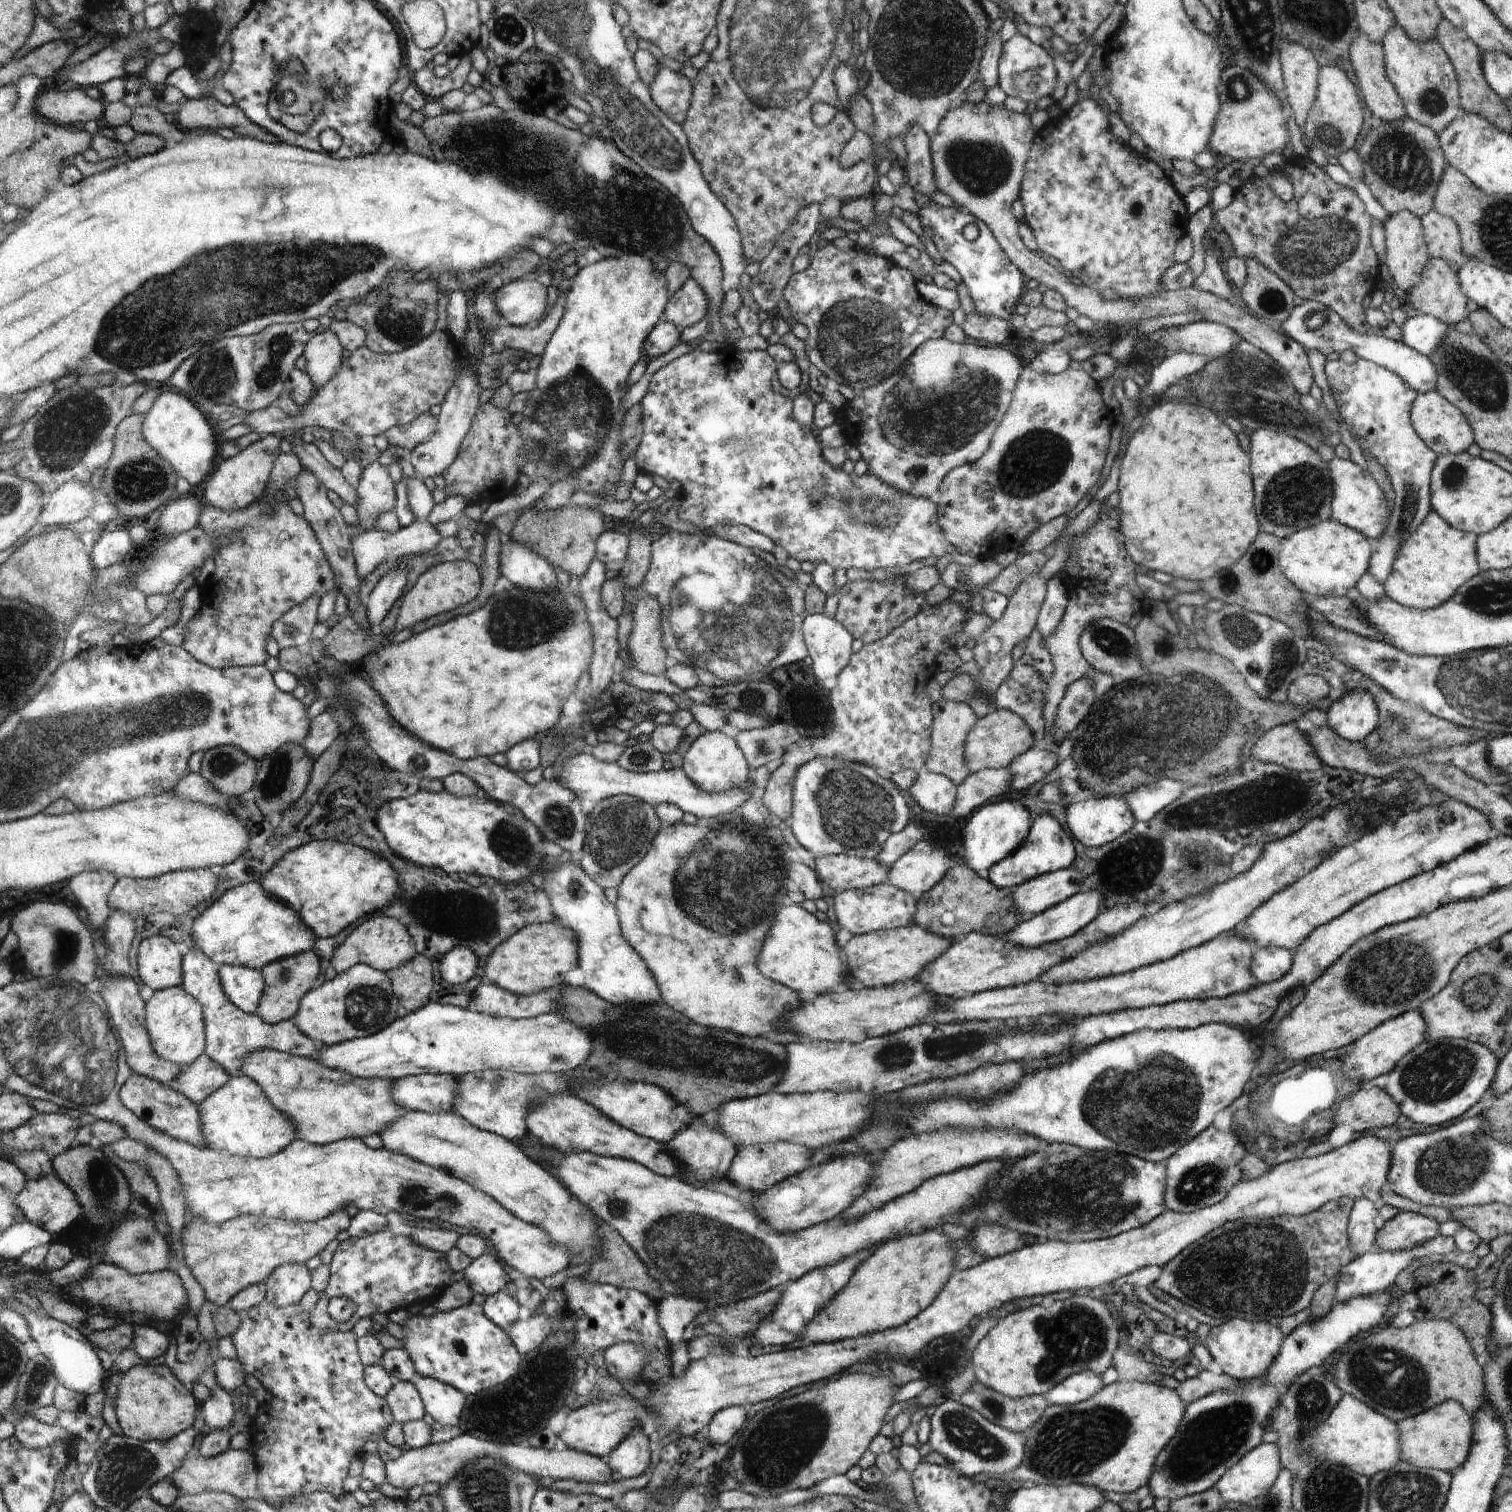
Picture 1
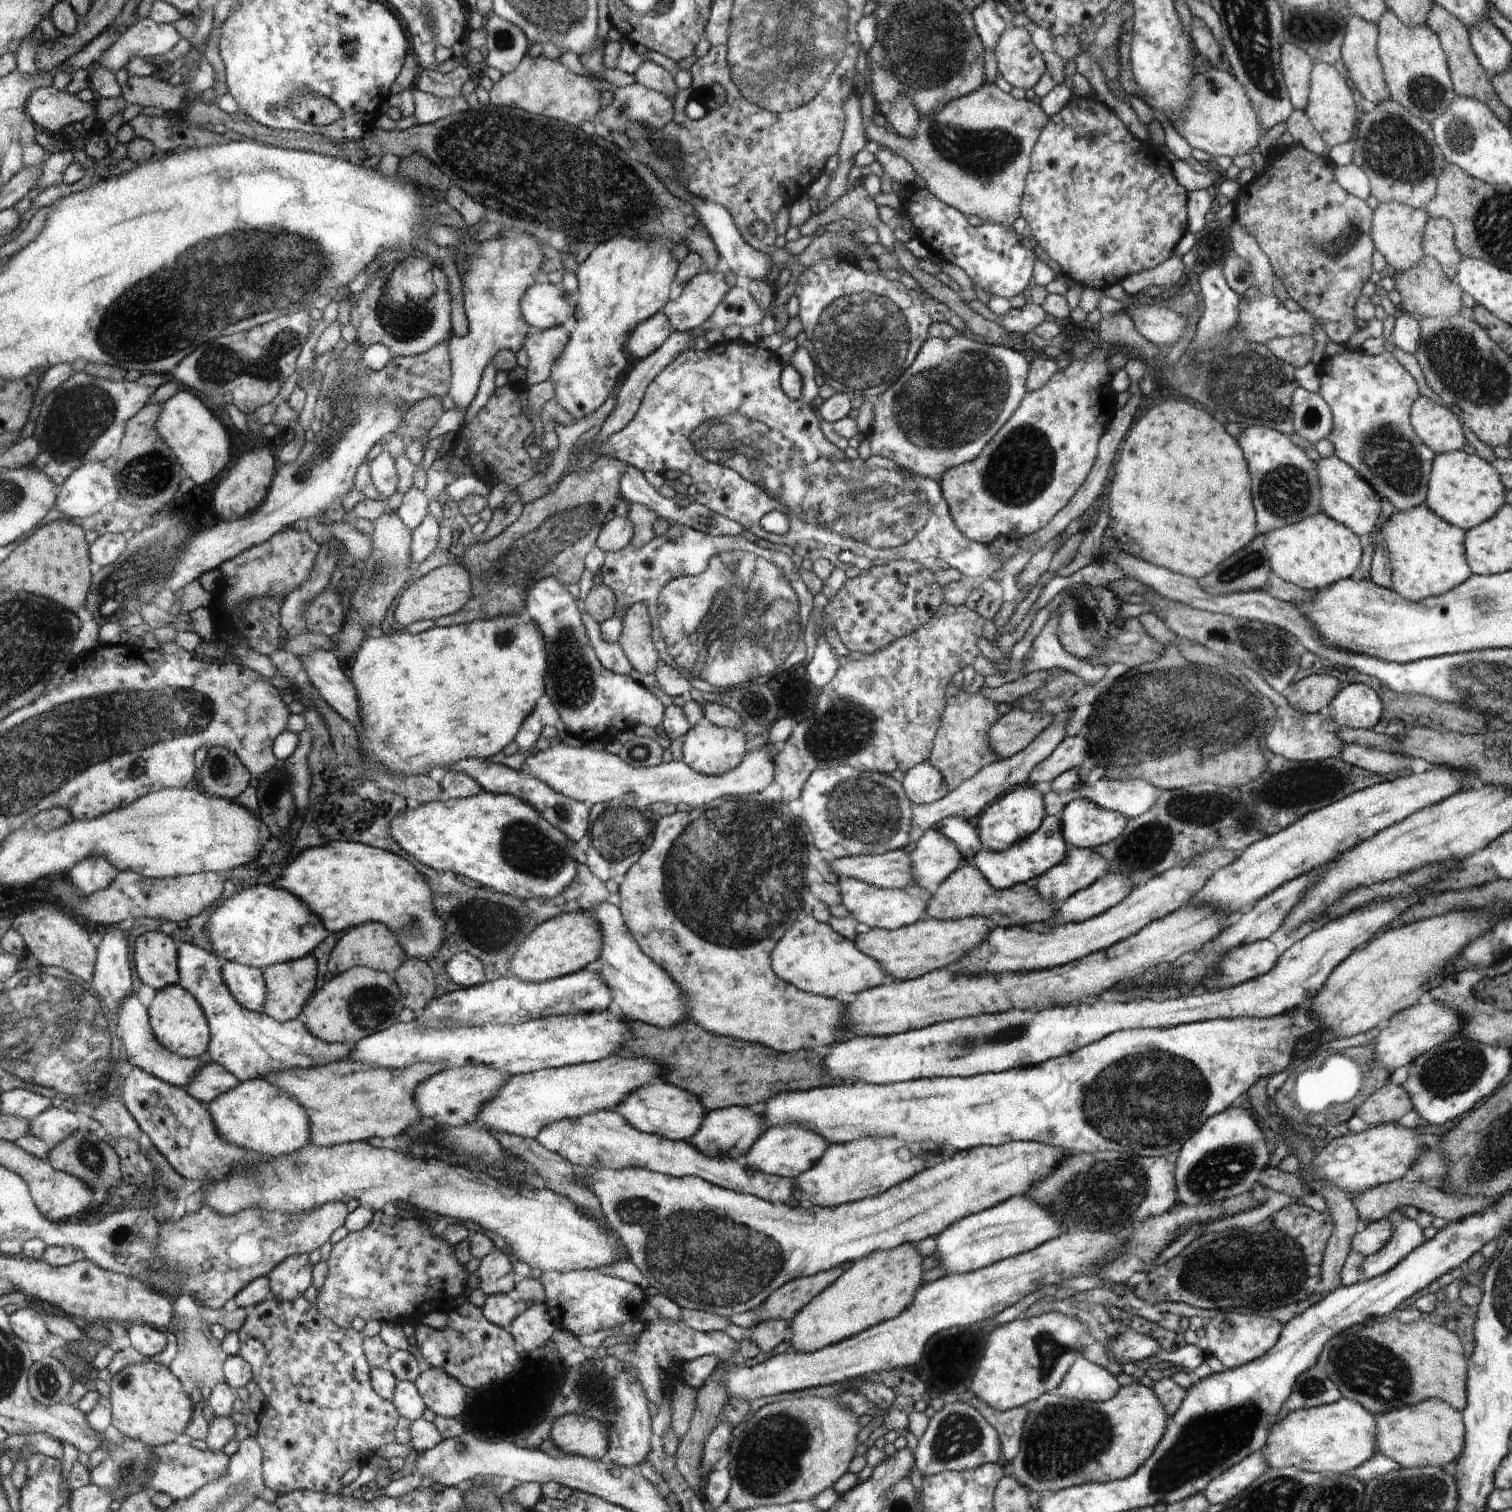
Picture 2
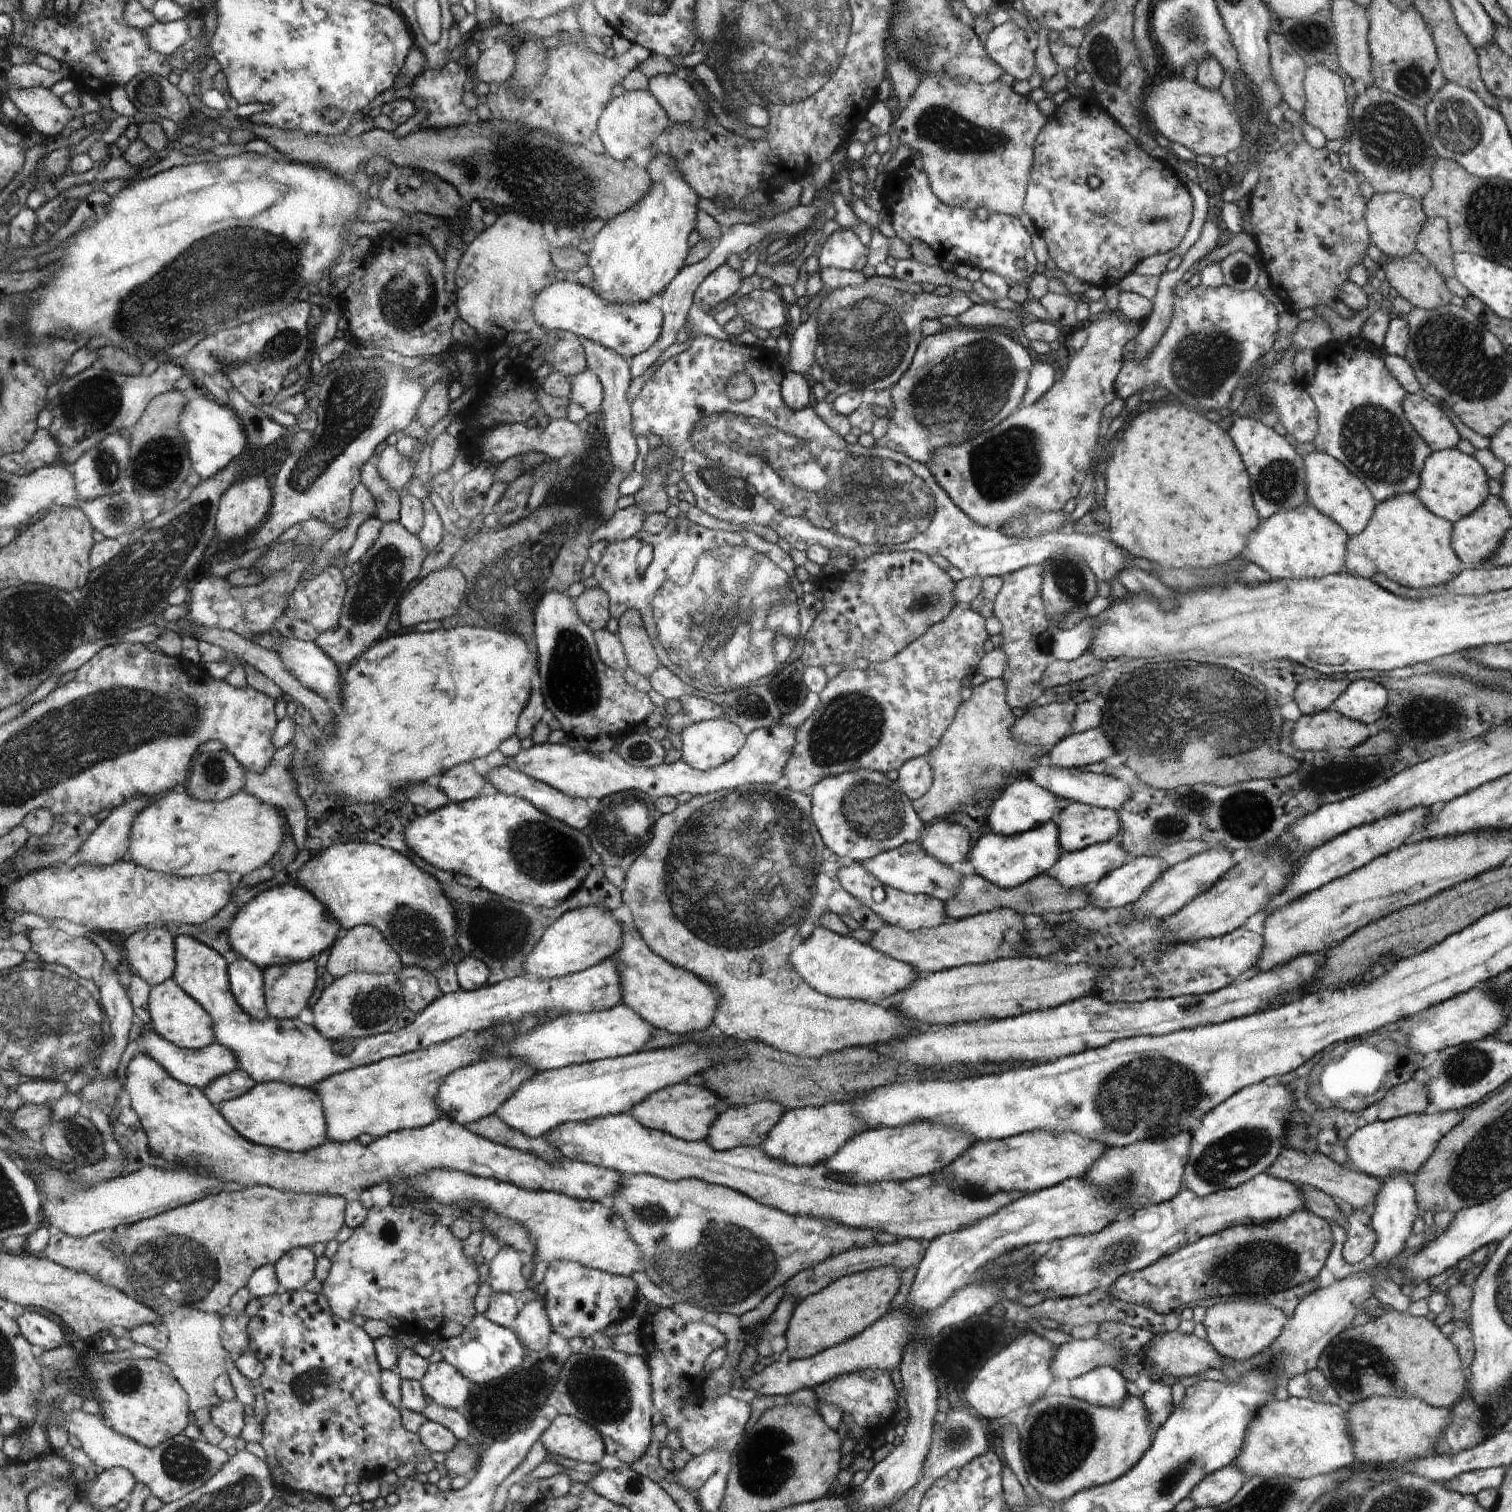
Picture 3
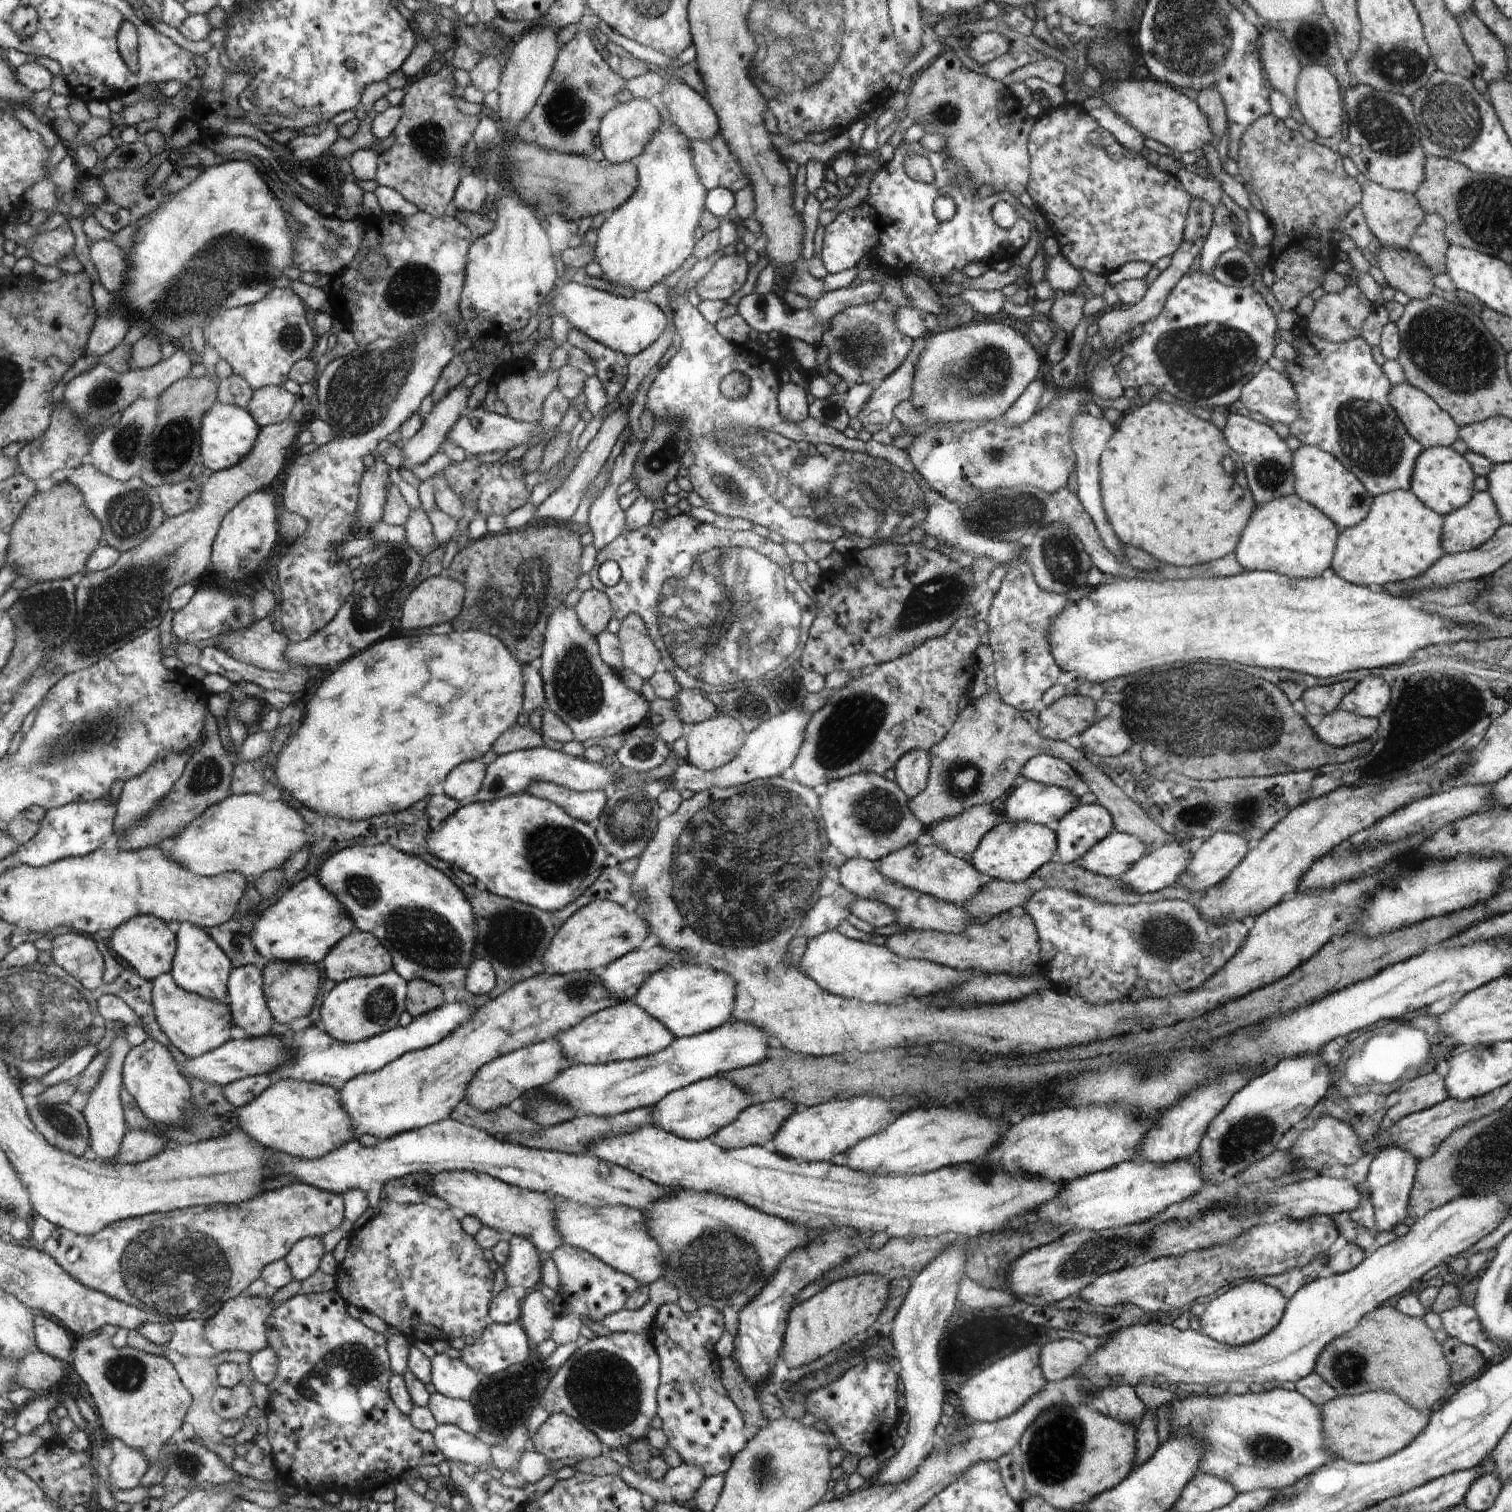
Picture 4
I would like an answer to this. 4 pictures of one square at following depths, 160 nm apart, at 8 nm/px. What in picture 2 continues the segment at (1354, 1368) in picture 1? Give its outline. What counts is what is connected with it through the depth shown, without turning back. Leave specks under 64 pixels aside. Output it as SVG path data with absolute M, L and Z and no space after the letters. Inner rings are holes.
M1392 1317L1340 1333L1330 1348L1325 1371L1342 1397L1359 1402L1374 1416L1426 1399L1443 1400L1462 1413L1467 1399L1467 1361L1459 1336L1446 1327L1424 1319L1401 1323Z

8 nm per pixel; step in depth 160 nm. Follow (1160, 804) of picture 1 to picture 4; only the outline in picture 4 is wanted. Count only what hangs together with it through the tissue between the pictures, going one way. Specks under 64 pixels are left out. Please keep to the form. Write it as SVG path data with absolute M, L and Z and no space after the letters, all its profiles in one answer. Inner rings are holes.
M1039 754L1032 758L1023 768L1024 778L1045 785L1078 789L1082 777L1073 766L1060 757Z

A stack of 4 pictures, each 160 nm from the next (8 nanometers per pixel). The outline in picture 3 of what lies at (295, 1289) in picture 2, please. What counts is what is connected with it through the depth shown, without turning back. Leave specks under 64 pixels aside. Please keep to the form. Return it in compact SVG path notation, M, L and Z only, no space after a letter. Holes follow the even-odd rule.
M293 1248L275 1264L275 1273L279 1284L282 1284L288 1291L302 1288L315 1277L316 1262L317 1259L311 1248Z

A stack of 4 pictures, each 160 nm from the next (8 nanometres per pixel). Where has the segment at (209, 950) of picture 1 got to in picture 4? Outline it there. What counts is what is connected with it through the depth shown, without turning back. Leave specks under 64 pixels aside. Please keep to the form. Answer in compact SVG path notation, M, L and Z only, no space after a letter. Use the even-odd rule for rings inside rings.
M310 875L292 886L280 900L265 910L261 918L255 921L251 939L256 950L268 961L317 963L322 962L334 949L340 939L346 938L355 930L355 921L351 919L347 908L324 885L317 875Z

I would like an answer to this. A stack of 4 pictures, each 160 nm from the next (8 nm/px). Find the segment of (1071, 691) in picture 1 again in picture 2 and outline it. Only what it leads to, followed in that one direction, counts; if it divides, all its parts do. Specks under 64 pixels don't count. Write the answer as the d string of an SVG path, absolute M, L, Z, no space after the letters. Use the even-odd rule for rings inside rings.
M1069 709L1064 713L1055 715L1055 719L1051 722L1051 725L1047 726L1038 734L1026 748L1023 748L1011 757L1000 759L984 767L978 774L972 776L971 779L968 779L966 782L960 784L959 787L951 790L949 794L944 795L942 799L937 800L935 803L914 805L911 818L911 840L916 842L926 829L935 826L935 824L938 824L940 820L944 820L947 816L960 815L973 821L978 818L985 807L992 804L994 800L998 798L999 794L1004 795L1010 792L1010 790L1014 788L1014 784L1020 786L1020 784L1027 782L1031 770L1037 764L1046 760L1066 736L1065 722L1070 711L1073 710Z

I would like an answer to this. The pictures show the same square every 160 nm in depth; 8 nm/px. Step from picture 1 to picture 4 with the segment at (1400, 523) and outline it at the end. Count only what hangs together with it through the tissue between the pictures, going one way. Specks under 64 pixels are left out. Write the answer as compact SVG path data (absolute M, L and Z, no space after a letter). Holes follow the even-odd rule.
M1297 327L1292 332L1295 334L1292 348L1296 348L1297 355L1293 361L1287 362L1284 374L1297 394L1299 415L1289 424L1291 435L1302 445L1321 448L1339 460L1373 497L1398 489L1408 491L1416 457L1424 448L1406 432L1401 418L1389 403L1393 386L1372 358L1371 346L1362 337L1333 343L1315 335L1309 328L1306 328L1304 336L1300 335Z

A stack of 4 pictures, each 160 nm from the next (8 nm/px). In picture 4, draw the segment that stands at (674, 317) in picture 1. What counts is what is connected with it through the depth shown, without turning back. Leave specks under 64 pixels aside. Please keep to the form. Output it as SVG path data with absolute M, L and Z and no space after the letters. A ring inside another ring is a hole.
M742 253L724 255L714 262L712 268L695 284L698 296L701 300L728 300L744 286L750 267Z

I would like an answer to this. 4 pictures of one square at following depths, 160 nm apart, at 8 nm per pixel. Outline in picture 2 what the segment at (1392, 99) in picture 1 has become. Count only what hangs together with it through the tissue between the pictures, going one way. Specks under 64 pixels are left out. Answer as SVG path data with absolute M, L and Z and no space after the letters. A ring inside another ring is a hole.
M1350 15L1346 21L1345 37L1341 46L1341 59L1344 61L1349 77L1363 98L1370 102L1382 103L1384 99L1390 99L1389 90L1383 79L1383 70L1379 56L1377 55L1378 27L1376 23L1365 21L1361 16Z

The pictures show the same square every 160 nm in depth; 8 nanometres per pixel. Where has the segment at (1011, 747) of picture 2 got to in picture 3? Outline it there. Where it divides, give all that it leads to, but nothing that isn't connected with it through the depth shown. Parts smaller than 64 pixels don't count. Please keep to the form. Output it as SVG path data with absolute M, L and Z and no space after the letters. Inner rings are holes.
M1073 701L1055 702L1041 707L1030 706L1019 719L1015 720L1013 736L1017 741L1044 747L1049 751L1056 743L1066 738L1068 730L1074 729L1077 704Z

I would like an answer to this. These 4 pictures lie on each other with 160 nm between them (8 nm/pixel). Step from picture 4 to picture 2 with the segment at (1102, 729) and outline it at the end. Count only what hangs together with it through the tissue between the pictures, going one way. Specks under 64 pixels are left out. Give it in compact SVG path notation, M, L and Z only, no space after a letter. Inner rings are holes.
M1083 734L1073 737L1066 735L1054 752L1031 770L1028 781L1044 788L1059 774L1071 768L1077 768L1088 757L1089 746L1085 736Z

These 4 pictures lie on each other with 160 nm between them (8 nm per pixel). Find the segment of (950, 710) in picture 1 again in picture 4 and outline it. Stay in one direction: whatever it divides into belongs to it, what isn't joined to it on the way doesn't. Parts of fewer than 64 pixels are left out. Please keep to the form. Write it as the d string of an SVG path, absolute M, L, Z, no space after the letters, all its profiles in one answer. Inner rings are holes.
M988 688L982 696L971 700L966 708L960 711L958 720L948 734L938 744L932 745L929 753L931 772L927 788L910 798L907 804L914 816L922 824L928 825L929 829L940 824L940 821L960 816L961 812L976 805L990 804L1004 792L1010 792L1020 770L1036 755L1047 754L1075 764L1073 768L1089 790L1096 794L1097 802L1115 817L1118 832L1136 835L1149 845L1158 839L1164 840L1165 844L1179 841L1161 829L1115 782L1092 764L1082 748L1075 748L1067 741L1052 740L1041 735L1035 729L1034 722L1028 722L1019 709L1001 699L996 688Z

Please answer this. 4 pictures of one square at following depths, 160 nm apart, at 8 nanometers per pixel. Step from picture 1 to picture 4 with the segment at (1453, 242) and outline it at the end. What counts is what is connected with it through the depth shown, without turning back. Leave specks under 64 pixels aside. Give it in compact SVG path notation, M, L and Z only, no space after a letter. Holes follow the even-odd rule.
M1425 213L1409 242L1414 251L1435 276L1447 272L1446 255L1450 244L1445 239L1445 222L1438 214Z

